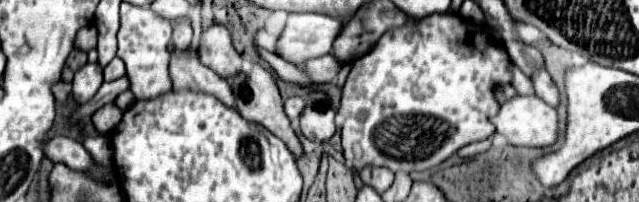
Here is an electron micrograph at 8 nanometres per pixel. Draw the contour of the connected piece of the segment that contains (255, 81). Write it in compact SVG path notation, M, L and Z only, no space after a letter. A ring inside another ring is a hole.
M255 64L251 74L237 74L233 80L231 80L231 90L235 94L235 108L237 112L247 118L247 122L255 122L255 124L261 124L263 128L267 128L271 134L275 134L277 138L281 138L287 148L293 152L295 158L301 158L303 156L303 146L297 138L297 134L293 132L291 128L291 122L283 110L283 100L279 96L279 90L277 90L277 84L275 84L275 78L269 70L265 70L263 66Z

